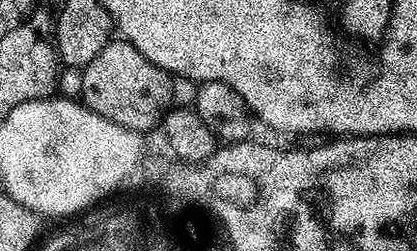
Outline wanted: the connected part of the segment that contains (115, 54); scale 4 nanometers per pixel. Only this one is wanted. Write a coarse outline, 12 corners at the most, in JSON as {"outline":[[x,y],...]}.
{"outline":[[122,38],[83,65],[87,109],[158,129],[172,73]]}

